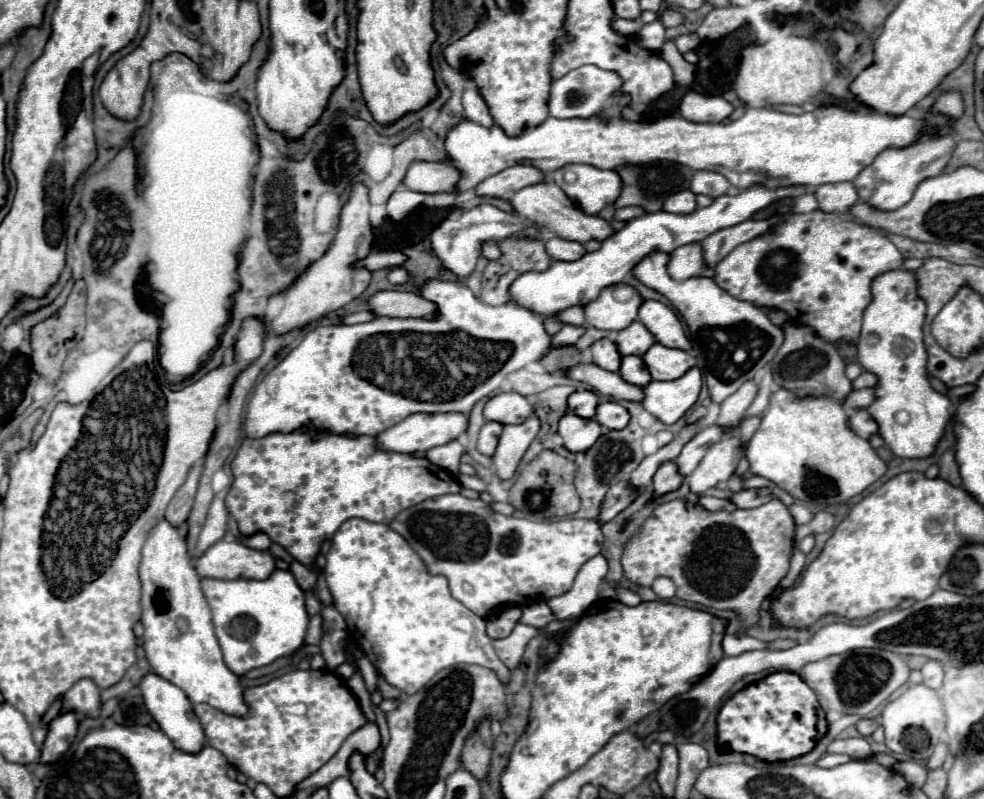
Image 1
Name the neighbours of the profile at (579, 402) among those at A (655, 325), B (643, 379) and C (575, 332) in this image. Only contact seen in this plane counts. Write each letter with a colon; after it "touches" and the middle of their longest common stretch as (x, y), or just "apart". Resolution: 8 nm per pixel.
A: apart
B: apart
C: apart

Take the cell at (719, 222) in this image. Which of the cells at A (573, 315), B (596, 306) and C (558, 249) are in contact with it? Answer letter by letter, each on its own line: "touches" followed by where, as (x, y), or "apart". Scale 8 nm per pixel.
A: touches (569, 306)
B: touches (601, 291)
C: touches (569, 261)

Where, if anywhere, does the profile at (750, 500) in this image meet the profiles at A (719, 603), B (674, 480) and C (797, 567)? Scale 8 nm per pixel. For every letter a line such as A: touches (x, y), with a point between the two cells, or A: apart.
A: touches (756, 506)
B: apart
C: apart

